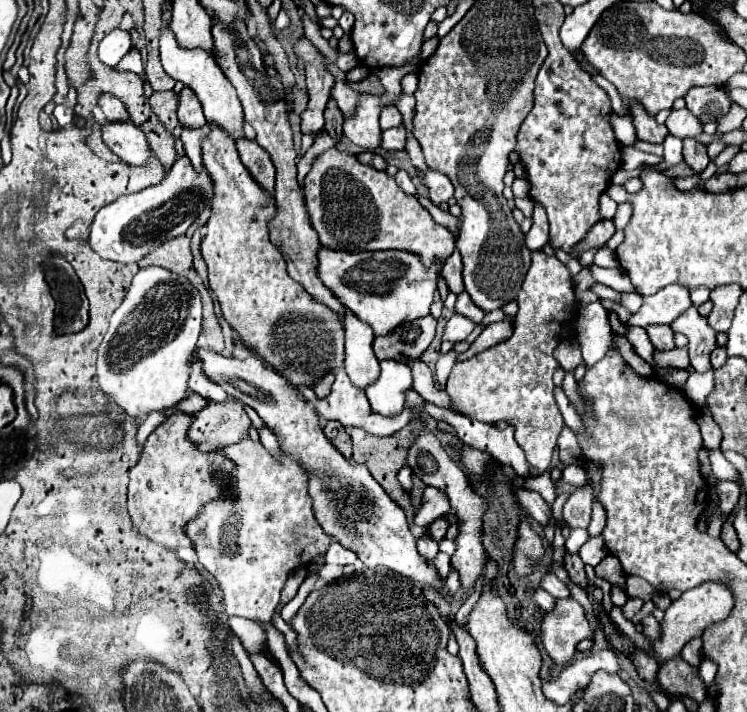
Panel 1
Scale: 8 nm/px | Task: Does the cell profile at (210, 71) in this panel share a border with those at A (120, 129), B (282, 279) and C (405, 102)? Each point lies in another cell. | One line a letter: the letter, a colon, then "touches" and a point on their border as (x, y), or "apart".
A: apart
B: touches (223, 129)
C: apart

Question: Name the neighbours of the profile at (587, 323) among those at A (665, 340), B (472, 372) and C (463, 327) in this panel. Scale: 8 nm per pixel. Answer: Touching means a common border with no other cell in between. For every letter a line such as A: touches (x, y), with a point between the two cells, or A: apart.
A: apart
B: touches (575, 322)
C: apart

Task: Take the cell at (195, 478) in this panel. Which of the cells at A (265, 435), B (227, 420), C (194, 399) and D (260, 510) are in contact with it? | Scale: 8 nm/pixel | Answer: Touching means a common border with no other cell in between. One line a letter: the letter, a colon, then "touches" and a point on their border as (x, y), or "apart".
A: apart
B: touches (193, 442)
C: touches (180, 411)
D: touches (199, 512)

